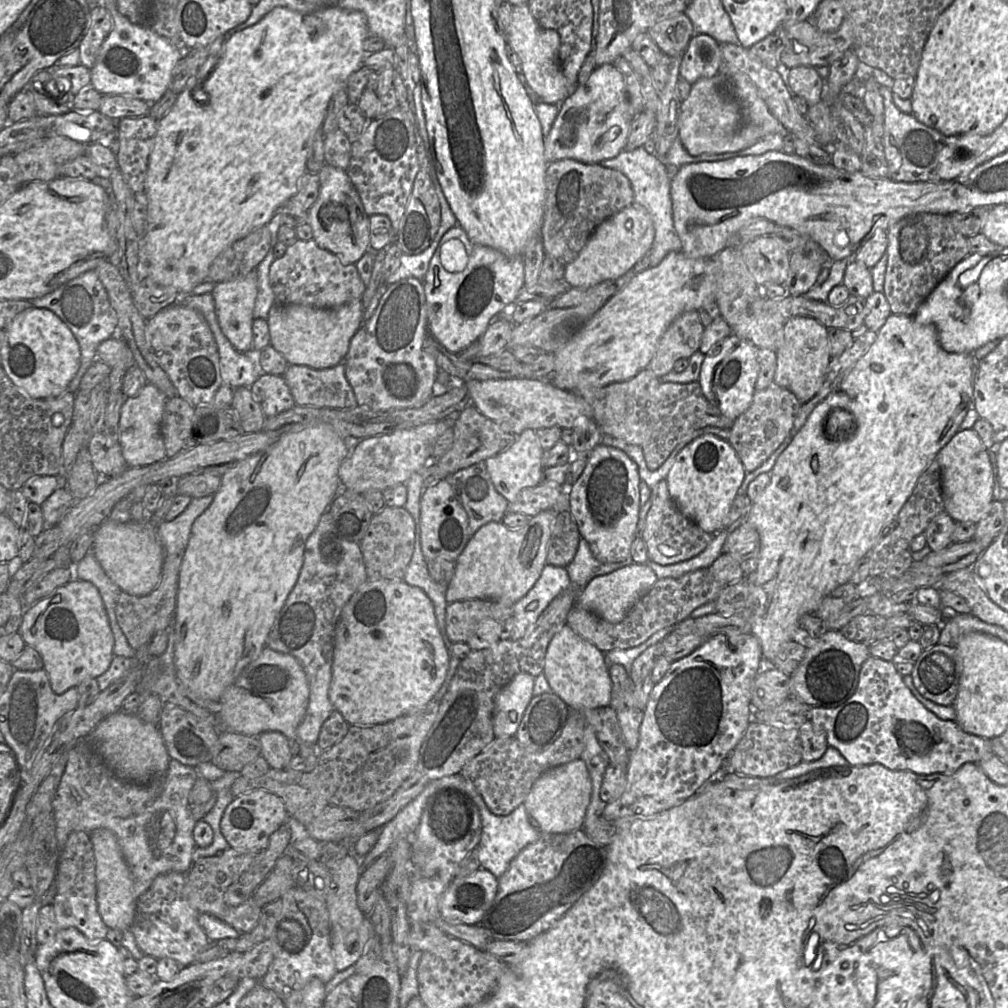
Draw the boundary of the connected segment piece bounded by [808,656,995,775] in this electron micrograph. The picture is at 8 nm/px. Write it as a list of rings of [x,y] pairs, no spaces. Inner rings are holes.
[[[869,656],[862,664],[857,688],[854,694],[846,702],[836,707],[809,706],[808,719],[812,722],[815,729],[826,735],[828,745],[836,748],[851,766],[864,766],[877,763],[890,770],[910,770],[916,774],[953,774],[965,763],[973,762],[978,764],[980,761],[995,755],[991,748],[990,739],[964,732],[955,721],[939,719],[913,696],[909,688],[903,682],[902,675],[895,669],[893,661],[885,661],[873,656]]]

